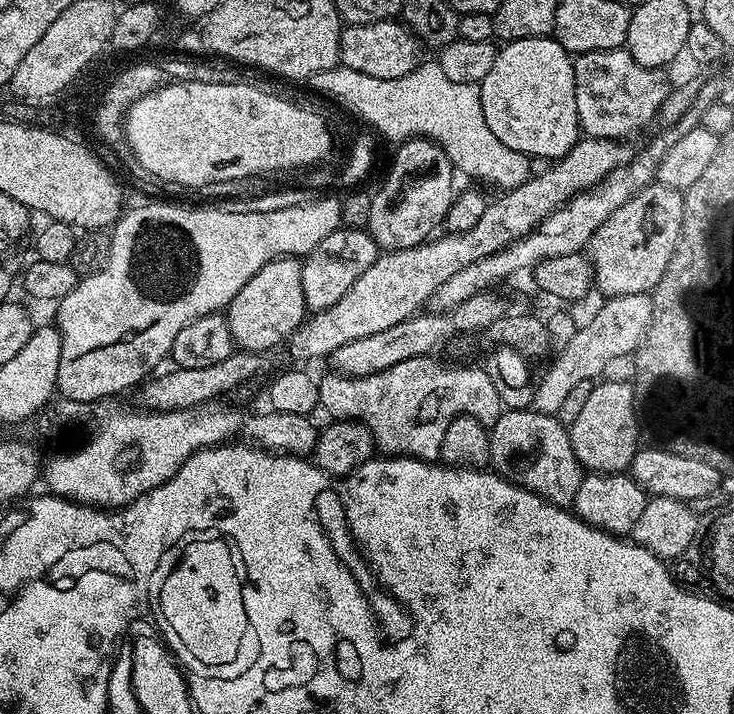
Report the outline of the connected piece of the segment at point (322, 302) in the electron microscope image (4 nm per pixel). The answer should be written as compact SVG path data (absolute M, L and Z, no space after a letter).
M341 226L326 234L326 238L322 238L322 242L318 242L318 246L303 257L300 266L305 309L321 312L334 306L334 302L338 302L338 298L342 298L342 294L346 294L346 290L350 290L350 286L354 286L354 282L358 282L358 278L370 270L370 266L374 266L381 254L382 249L364 228Z

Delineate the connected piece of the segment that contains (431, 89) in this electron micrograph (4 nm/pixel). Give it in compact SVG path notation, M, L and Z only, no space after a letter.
M439 62L421 63L419 68L402 78L370 78L370 74L358 74L358 70L337 66L314 74L310 77L310 84L313 84L322 95L337 100L344 108L349 108L358 119L365 120L369 124L365 125L377 137L385 136L388 140L396 140L395 142L417 138L433 140L448 155L457 173L465 172L476 180L496 182L500 190L517 188L530 179L530 171L528 172L530 157L518 150L510 150L510 146L504 145L490 131L490 126L486 126L479 87L466 82L450 82L450 78L442 74L442 66Z

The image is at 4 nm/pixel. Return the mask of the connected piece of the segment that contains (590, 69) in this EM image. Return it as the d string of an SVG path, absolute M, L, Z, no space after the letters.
M627 47L598 50L597 52L581 52L572 61L574 66L574 82L576 83L576 101L578 102L578 118L580 130L585 137L593 140L618 140L632 138L653 119L660 115L660 108L666 102L670 91L665 73L658 68L638 66L632 60Z

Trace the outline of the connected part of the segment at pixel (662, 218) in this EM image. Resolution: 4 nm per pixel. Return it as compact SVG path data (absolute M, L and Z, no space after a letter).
M657 182L637 193L632 200L620 206L618 210L599 226L597 232L589 238L586 255L592 261L592 275L597 289L601 288L605 297L625 296L626 294L648 294L656 281L666 274L666 266L676 253L676 243L680 240L680 227L684 217L684 192Z

